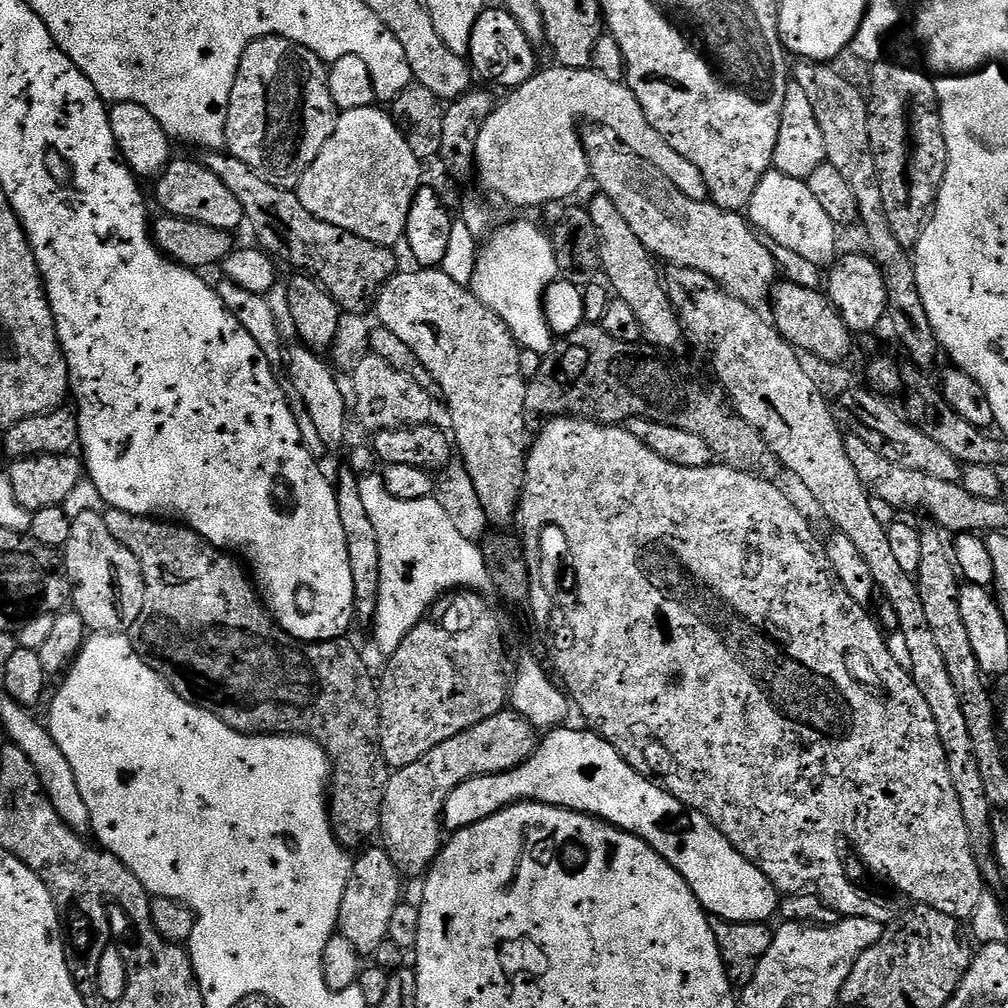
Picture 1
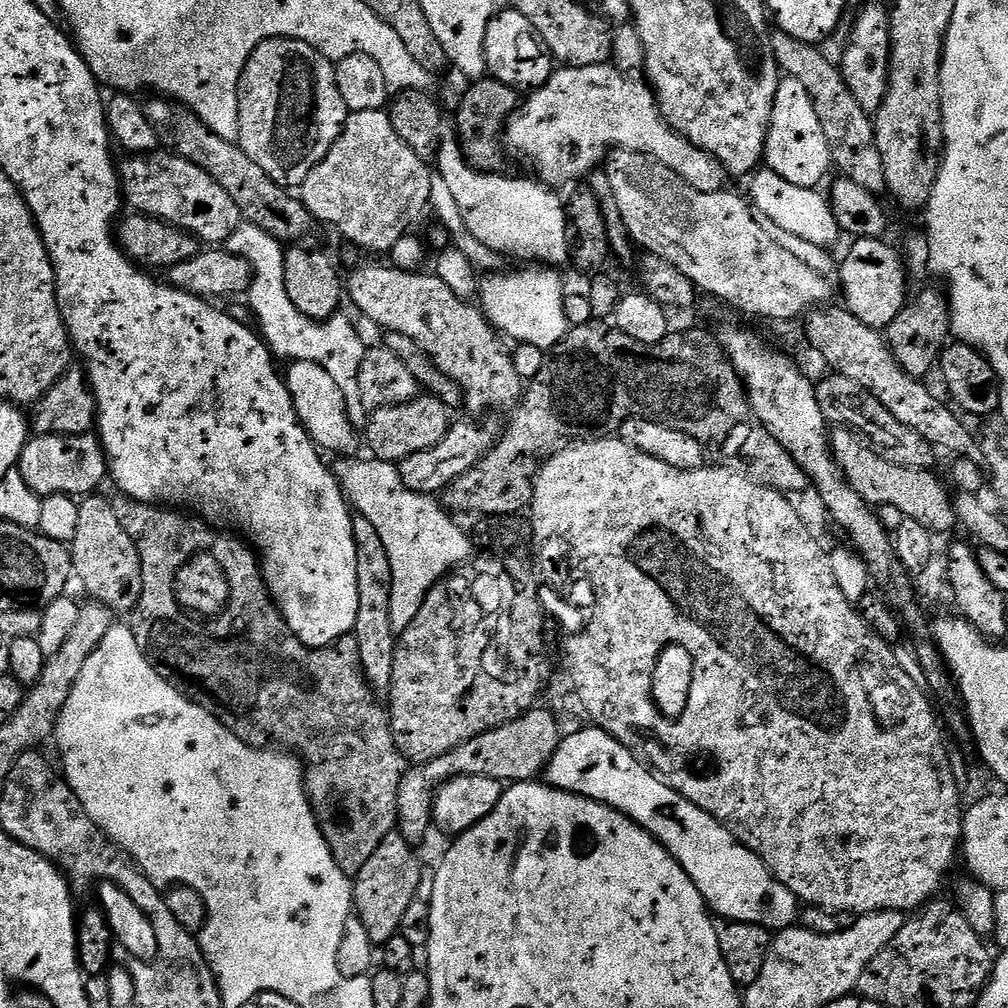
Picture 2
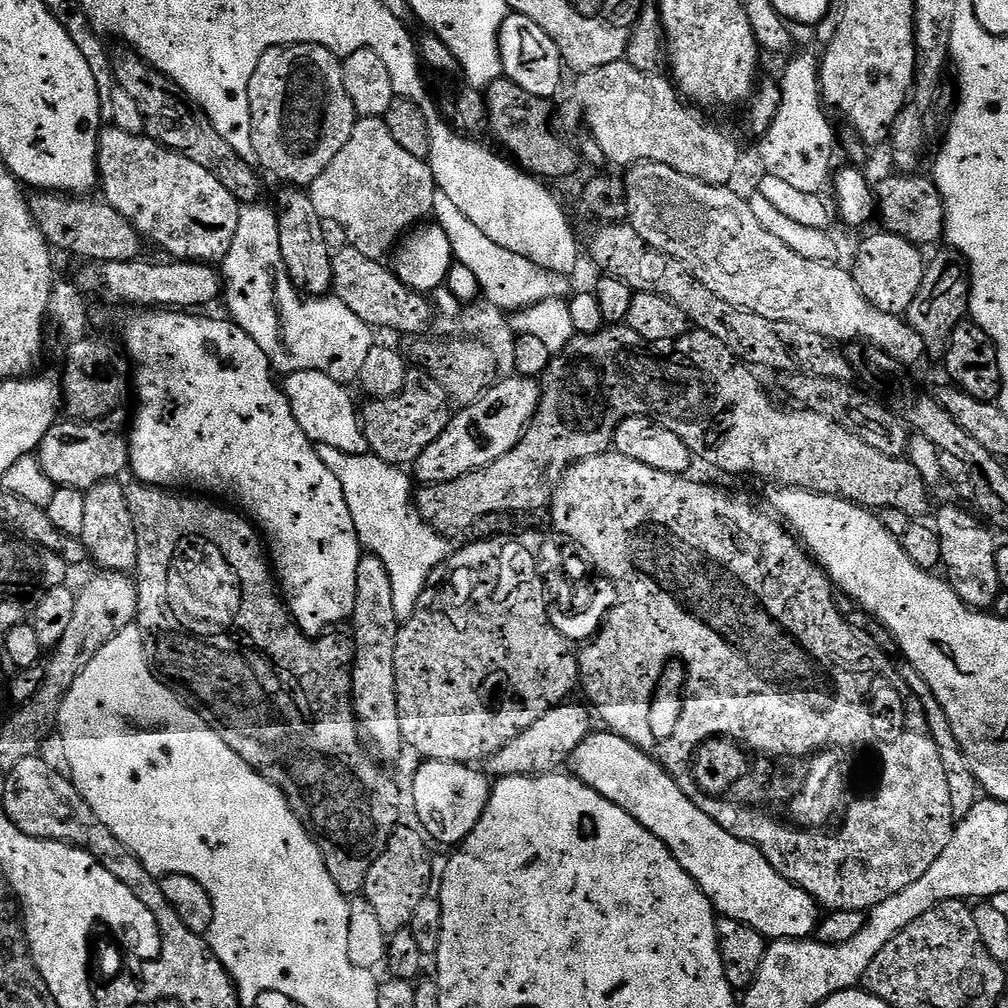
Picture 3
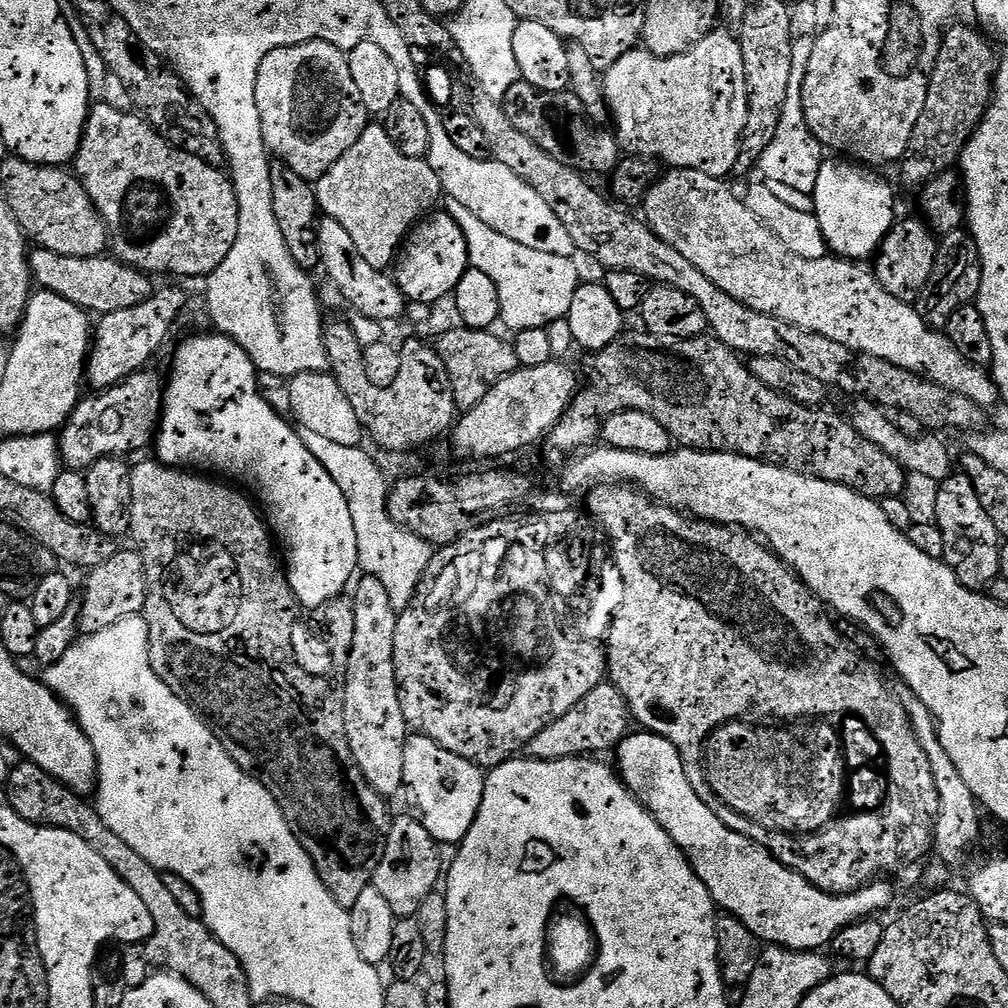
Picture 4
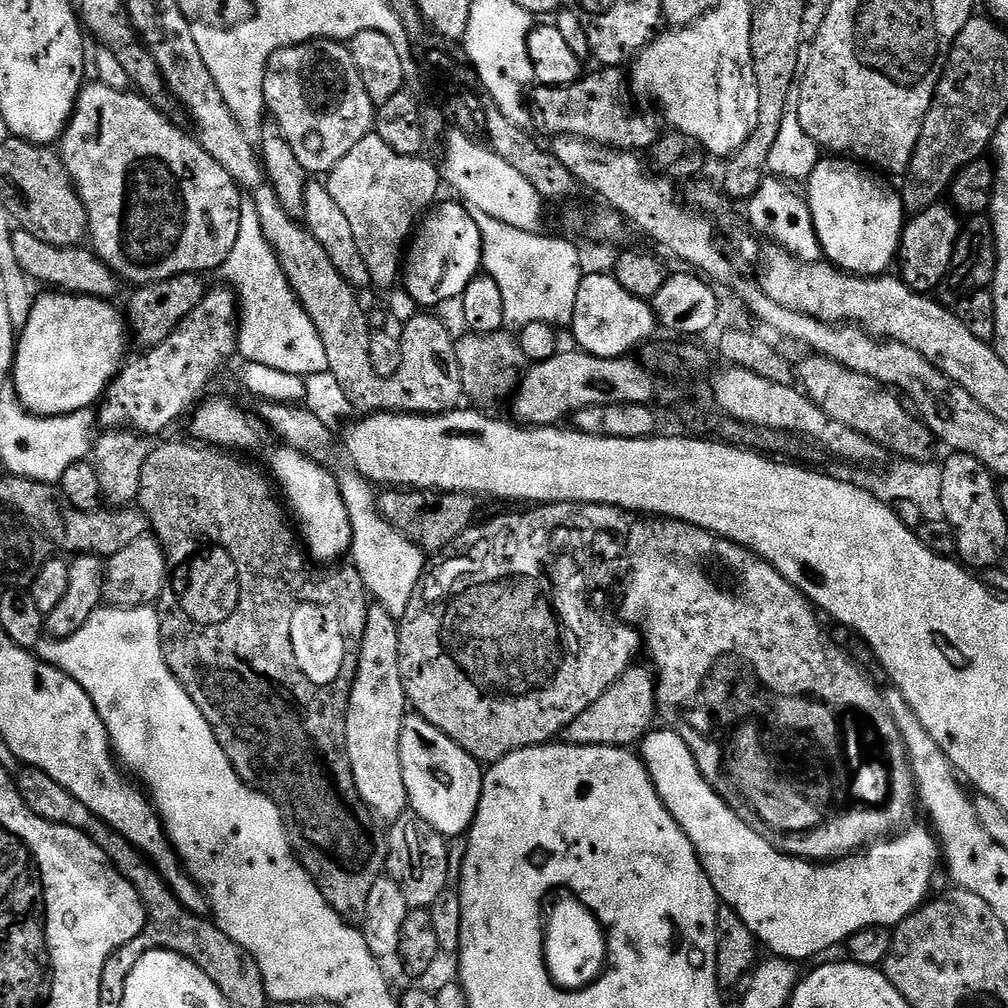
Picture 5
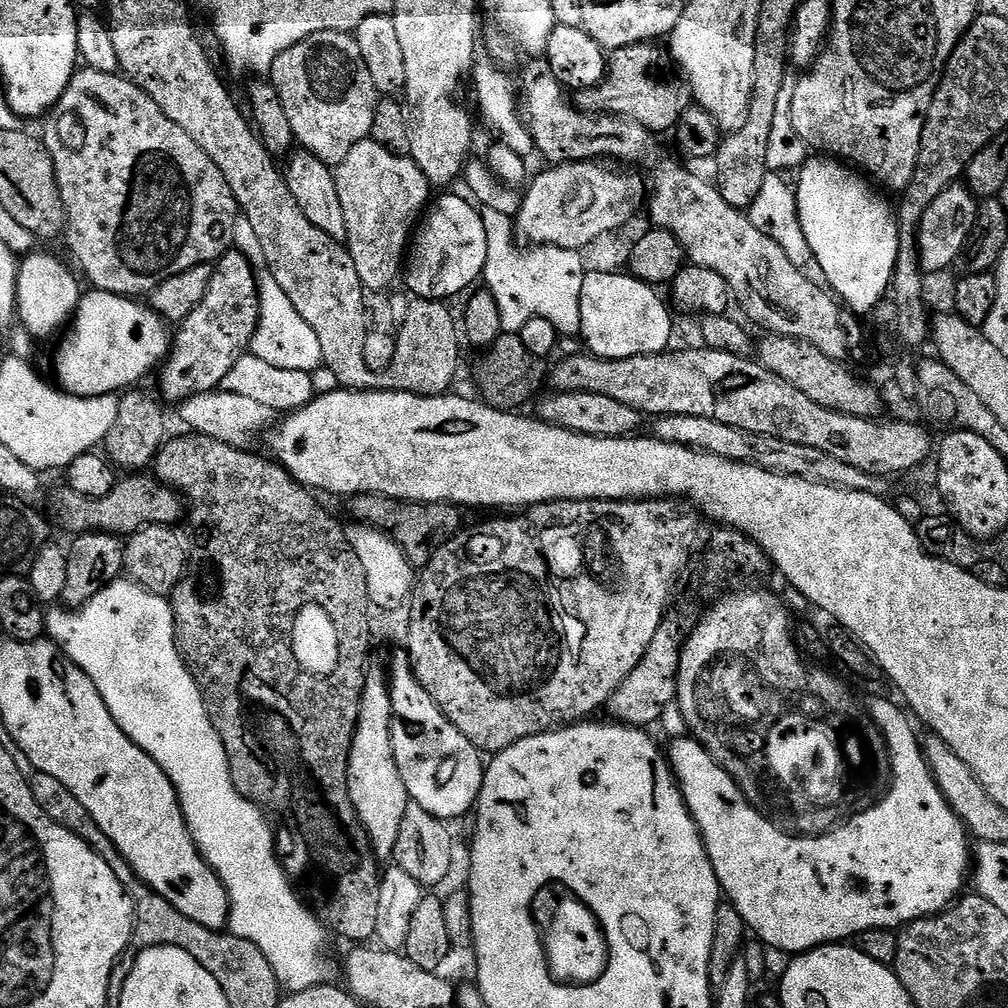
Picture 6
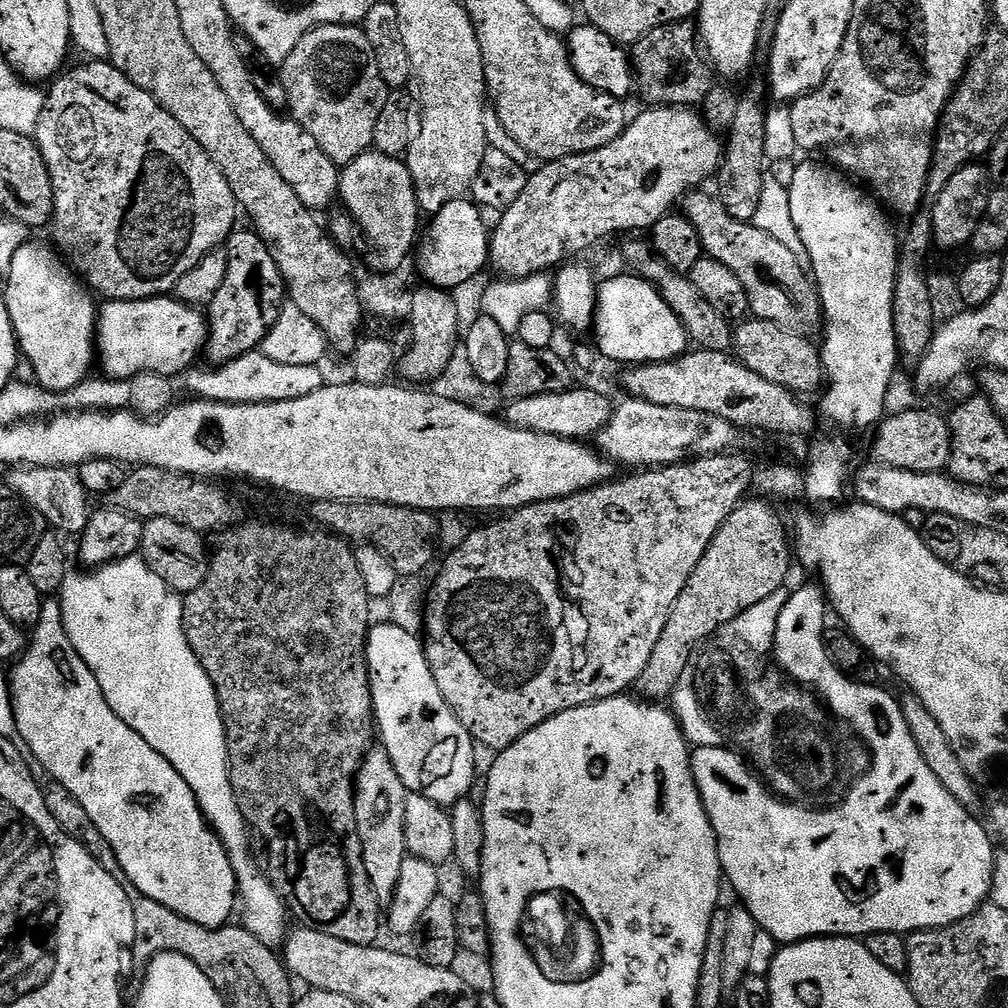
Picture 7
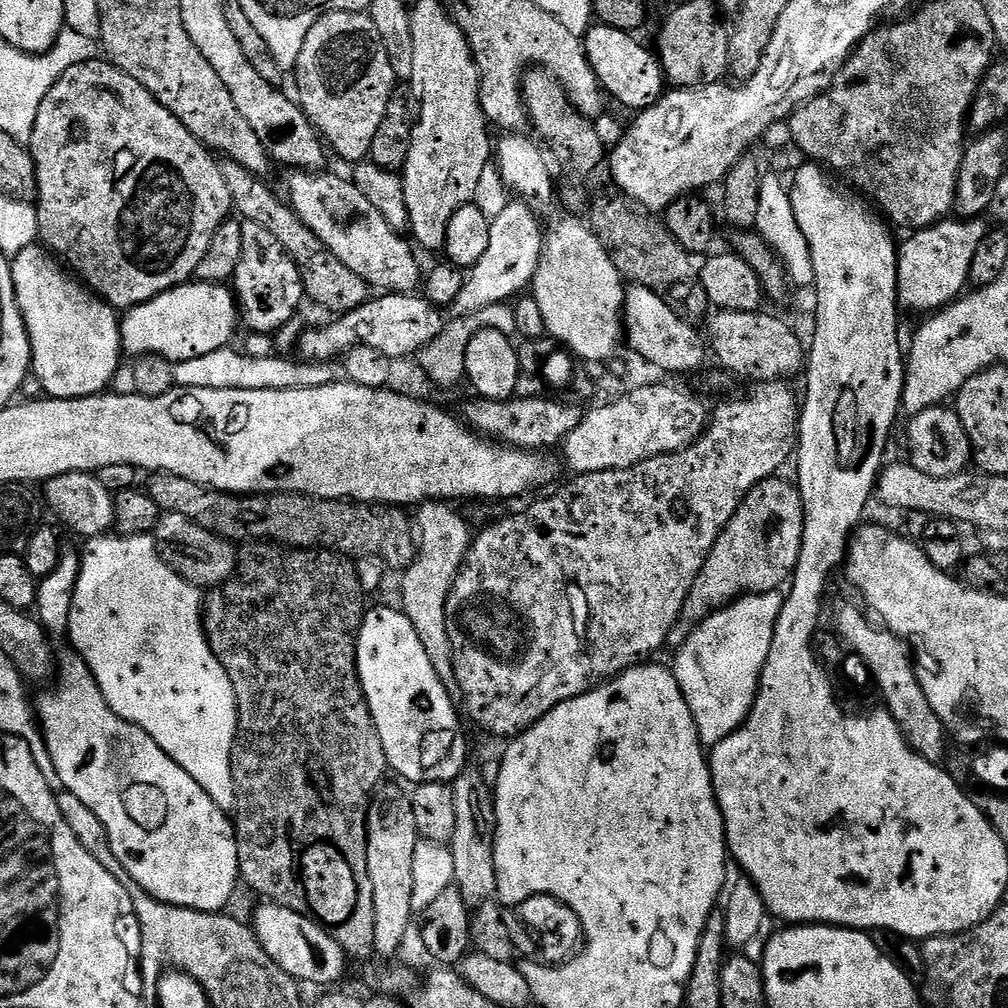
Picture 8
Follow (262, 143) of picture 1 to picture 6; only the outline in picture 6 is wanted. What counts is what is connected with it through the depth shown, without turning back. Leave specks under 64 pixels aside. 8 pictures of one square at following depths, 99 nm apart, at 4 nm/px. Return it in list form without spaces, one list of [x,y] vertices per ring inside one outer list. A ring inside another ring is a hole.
[[[319,32],[294,46],[290,46],[290,50],[286,50],[282,54],[278,54],[278,58],[274,58],[270,79],[274,90],[278,90],[278,98],[282,98],[282,107],[286,109],[286,115],[290,117],[290,126],[296,135],[297,145],[303,151],[314,154],[322,162],[326,162],[330,166],[342,163],[346,154],[350,154],[350,150],[354,150],[354,146],[358,146],[358,142],[371,137],[378,93],[374,86],[374,78],[370,78],[370,70],[366,70],[366,62],[362,62],[362,50],[358,50],[358,42],[352,32]]]

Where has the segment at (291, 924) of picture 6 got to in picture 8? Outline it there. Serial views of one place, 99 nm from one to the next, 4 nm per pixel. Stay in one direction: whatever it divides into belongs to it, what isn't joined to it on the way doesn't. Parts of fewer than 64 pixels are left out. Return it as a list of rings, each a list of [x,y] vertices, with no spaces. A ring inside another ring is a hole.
[[[105,534],[93,536],[87,541],[88,544],[82,548],[80,558],[80,577],[76,583],[76,597],[70,610],[70,626],[68,627],[67,639],[71,647],[75,648],[77,654],[84,659],[86,666],[94,674],[106,702],[126,722],[138,725],[175,764],[182,766],[206,794],[218,805],[219,808],[232,810],[236,807],[236,795],[234,794],[234,778],[232,777],[232,745],[236,742],[236,695],[234,686],[218,658],[210,650],[208,639],[204,637],[204,621],[202,619],[202,592],[196,585],[186,582],[177,572],[170,570],[166,562],[158,554],[156,541],[148,534]]]

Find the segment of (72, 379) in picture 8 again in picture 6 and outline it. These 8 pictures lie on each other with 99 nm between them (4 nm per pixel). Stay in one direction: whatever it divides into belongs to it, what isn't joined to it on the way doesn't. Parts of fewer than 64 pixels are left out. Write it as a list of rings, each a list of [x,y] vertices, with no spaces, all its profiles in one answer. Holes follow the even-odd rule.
[[[33,251],[23,257],[19,261],[20,269],[18,270],[16,315],[19,323],[33,338],[52,336],[60,327],[63,329],[75,316],[82,295],[81,281],[77,273],[71,267],[68,269],[58,257],[47,256],[40,251]]]

